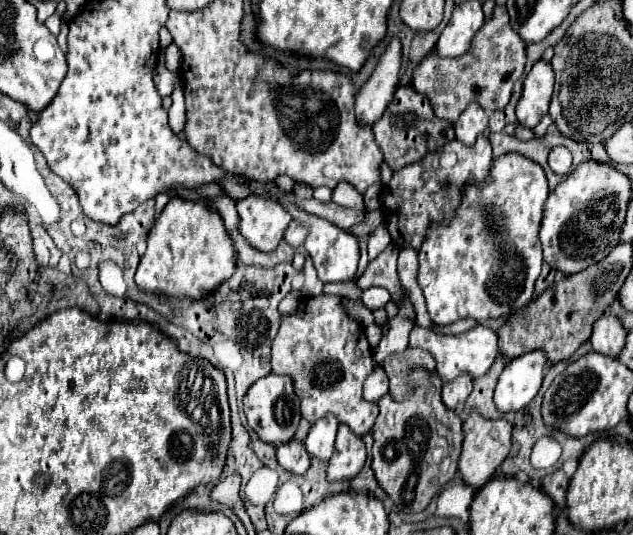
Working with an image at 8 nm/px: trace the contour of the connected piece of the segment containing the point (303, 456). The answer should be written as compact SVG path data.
M293 439L293 441L277 447L277 463L295 475L303 475L311 465L311 457L309 457L305 445Z

